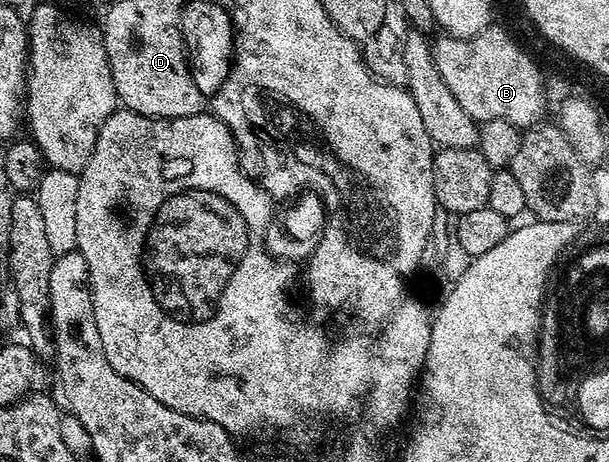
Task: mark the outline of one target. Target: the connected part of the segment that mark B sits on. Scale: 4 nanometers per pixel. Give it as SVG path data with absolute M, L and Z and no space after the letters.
M487 27L483 33L477 33L474 37L469 37L467 41L459 37L451 37L449 35L439 36L439 41L433 42L434 47L434 62L436 63L436 71L440 71L440 79L444 79L444 83L448 83L448 91L452 91L452 95L456 95L456 103L460 103L460 107L464 107L464 111L473 117L475 122L481 123L488 119L508 119L508 123L519 127L531 127L532 125L541 122L541 109L539 104L538 94L544 90L542 83L542 73L534 66L535 58L517 40L513 41L508 34L502 29L494 29L495 27Z

